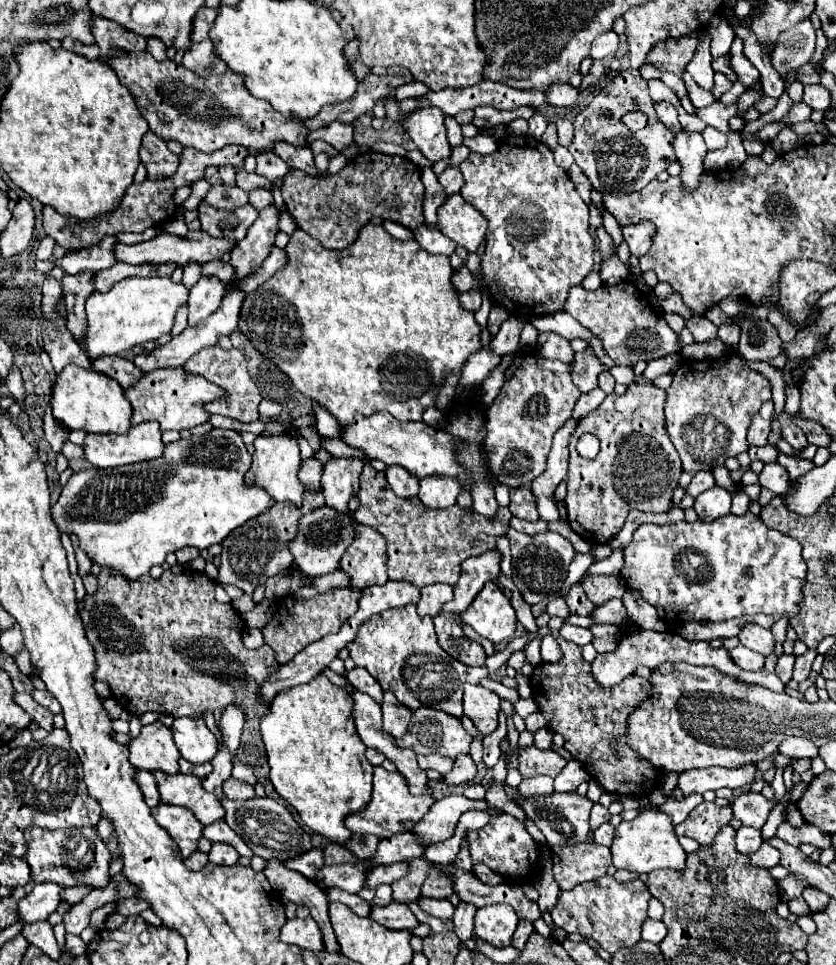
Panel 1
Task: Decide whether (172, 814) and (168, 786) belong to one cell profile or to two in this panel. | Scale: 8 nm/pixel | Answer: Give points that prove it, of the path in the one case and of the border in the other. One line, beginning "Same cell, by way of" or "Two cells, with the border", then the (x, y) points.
Two cells, with the border (161, 802), (185, 807), (189, 812), (194, 813), (196, 819), (201, 821), (201, 824), (205, 827)

